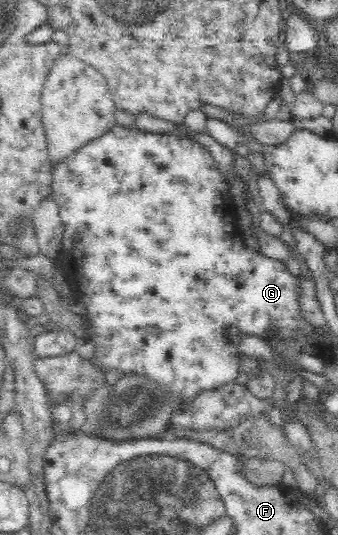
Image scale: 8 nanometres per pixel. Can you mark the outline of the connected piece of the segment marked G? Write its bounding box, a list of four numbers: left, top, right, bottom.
[52,121,314,403]

